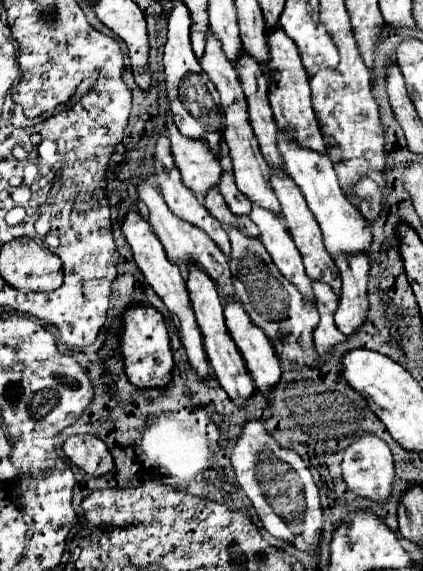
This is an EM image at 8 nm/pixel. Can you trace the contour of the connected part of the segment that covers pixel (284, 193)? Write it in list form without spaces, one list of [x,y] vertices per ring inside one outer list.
[[[269,166],[269,172],[271,172],[271,188],[281,204],[281,216],[285,220],[285,226],[287,230],[291,232],[295,244],[297,244],[297,250],[301,252],[303,256],[303,264],[305,264],[305,270],[307,270],[307,276],[313,278],[313,280],[323,280],[327,282],[337,294],[341,290],[341,278],[339,278],[339,270],[333,262],[333,258],[329,256],[329,252],[325,252],[325,246],[323,246],[323,240],[321,240],[321,228],[315,220],[315,216],[309,212],[307,204],[305,204],[305,196],[301,196],[301,190],[297,188],[297,184],[293,184],[293,180],[289,180],[289,176],[285,176],[285,170],[281,168],[275,168],[275,166]]]

